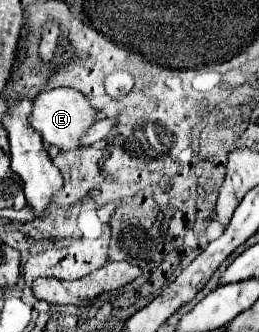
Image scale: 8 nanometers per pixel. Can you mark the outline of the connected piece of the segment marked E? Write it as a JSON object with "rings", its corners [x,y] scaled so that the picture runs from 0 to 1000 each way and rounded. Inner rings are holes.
{"rings":[[[220,262],[220,268],[189,268],[151,280],[127,298],[127,334],[112,346],[112,377],[158,401],[166,431],[174,437],[212,437],[243,455],[266,449],[297,449],[305,443],[305,413],[359,377],[367,364],[367,328],[351,322],[344,298],[328,286],[313,286],[290,268],[251,268],[251,262]]]}

